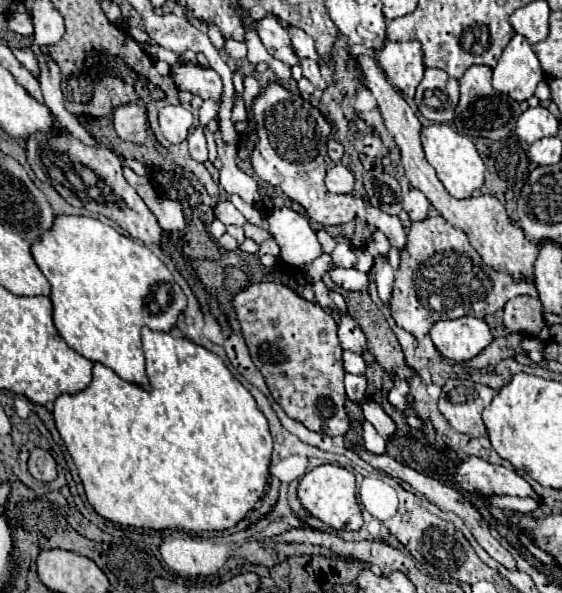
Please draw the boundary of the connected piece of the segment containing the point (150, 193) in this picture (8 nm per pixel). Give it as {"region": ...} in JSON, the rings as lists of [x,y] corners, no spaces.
{"region":[[[119,158],[123,164],[123,176],[129,182],[129,186],[133,186],[137,190],[137,194],[143,198],[143,202],[149,206],[149,210],[157,216],[161,228],[165,232],[179,232],[185,228],[185,216],[181,210],[181,204],[175,200],[163,200],[155,194],[149,178],[141,178],[137,176],[129,166],[125,166],[123,158]]]}

